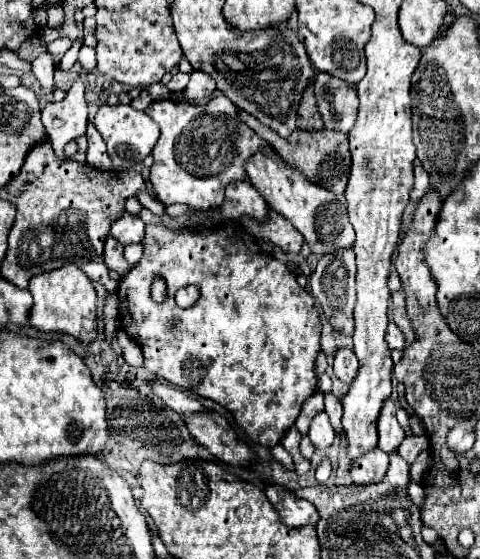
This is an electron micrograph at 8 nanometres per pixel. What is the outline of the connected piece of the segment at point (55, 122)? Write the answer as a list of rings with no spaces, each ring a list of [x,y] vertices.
[[[75,81],[63,101],[49,103],[43,109],[43,125],[55,153],[87,131],[87,101],[83,89],[83,81]]]

